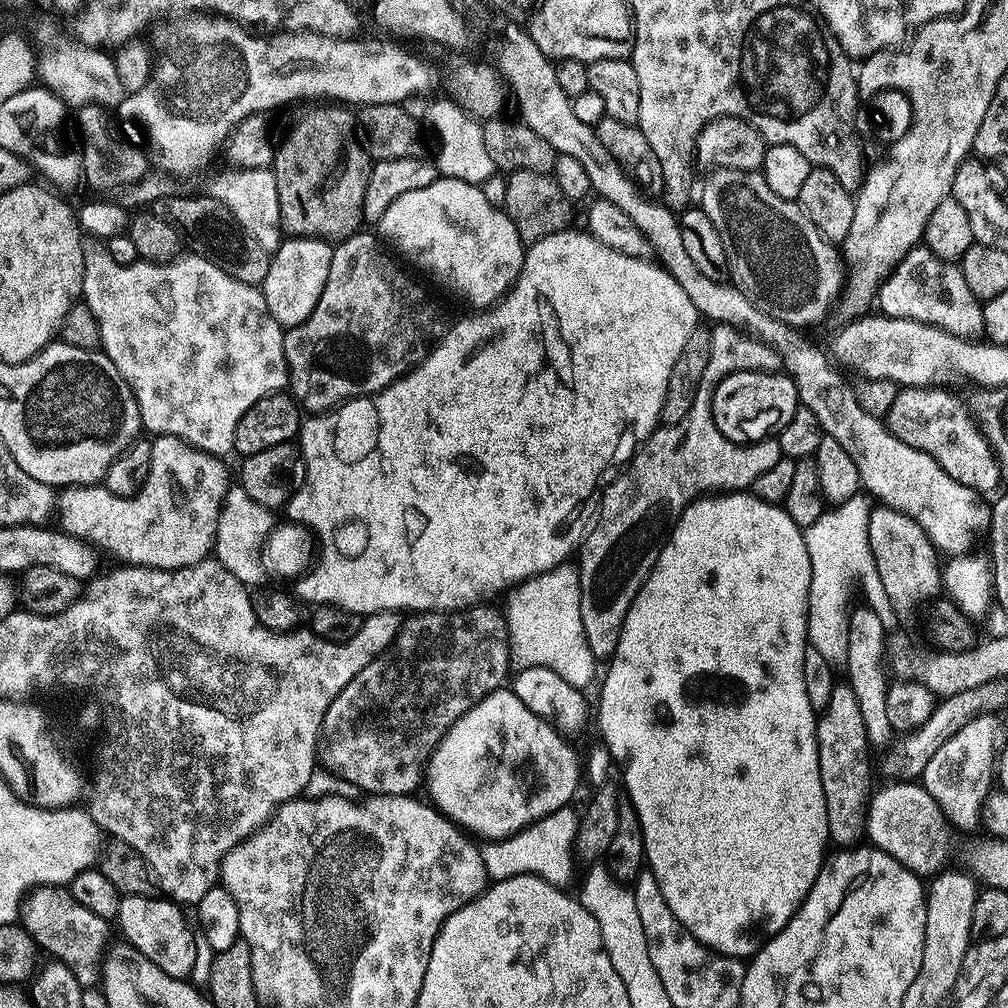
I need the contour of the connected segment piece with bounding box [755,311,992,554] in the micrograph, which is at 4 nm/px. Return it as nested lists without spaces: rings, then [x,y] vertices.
[[[757,311],[755,315],[757,322],[760,323],[758,339],[776,351],[787,375],[791,376],[793,382],[796,383],[801,405],[808,407],[814,414],[820,423],[822,432],[833,436],[838,442],[842,442],[842,448],[854,458],[863,491],[869,497],[877,496],[880,499],[877,501],[883,507],[905,512],[910,519],[920,523],[922,530],[930,538],[930,542],[941,553],[967,553],[971,549],[968,547],[972,544],[974,532],[980,532],[983,528],[985,531],[991,525],[992,510],[989,501],[984,501],[970,485],[955,480],[948,473],[951,471],[945,465],[934,462],[934,458],[930,458],[930,454],[899,440],[894,433],[888,431],[888,425],[881,417],[870,415],[864,409],[861,397],[859,395],[856,397],[855,390],[844,381],[845,373],[830,363],[829,353],[825,349],[824,353],[818,345],[811,344],[804,337],[805,333],[801,329],[774,318],[768,312]]]

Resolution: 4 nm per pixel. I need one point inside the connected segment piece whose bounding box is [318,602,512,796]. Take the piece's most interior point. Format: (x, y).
(380, 733)

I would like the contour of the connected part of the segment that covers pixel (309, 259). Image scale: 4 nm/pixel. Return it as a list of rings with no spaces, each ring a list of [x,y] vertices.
[[[298,236],[288,238],[280,249],[271,253],[272,265],[262,285],[266,306],[270,314],[285,330],[298,326],[318,306],[322,290],[326,286],[326,274],[330,274],[330,258],[333,245],[323,238]]]

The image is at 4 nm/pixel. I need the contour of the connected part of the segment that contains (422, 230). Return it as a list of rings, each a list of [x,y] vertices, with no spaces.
[[[437,178],[430,182],[430,186],[422,186],[422,190],[410,190],[410,194],[402,194],[402,198],[394,198],[394,202],[390,202],[386,214],[382,214],[378,232],[414,267],[429,272],[438,283],[445,284],[454,295],[473,304],[476,310],[488,310],[499,304],[512,291],[524,265],[526,245],[514,222],[503,208],[490,206],[479,184]]]

